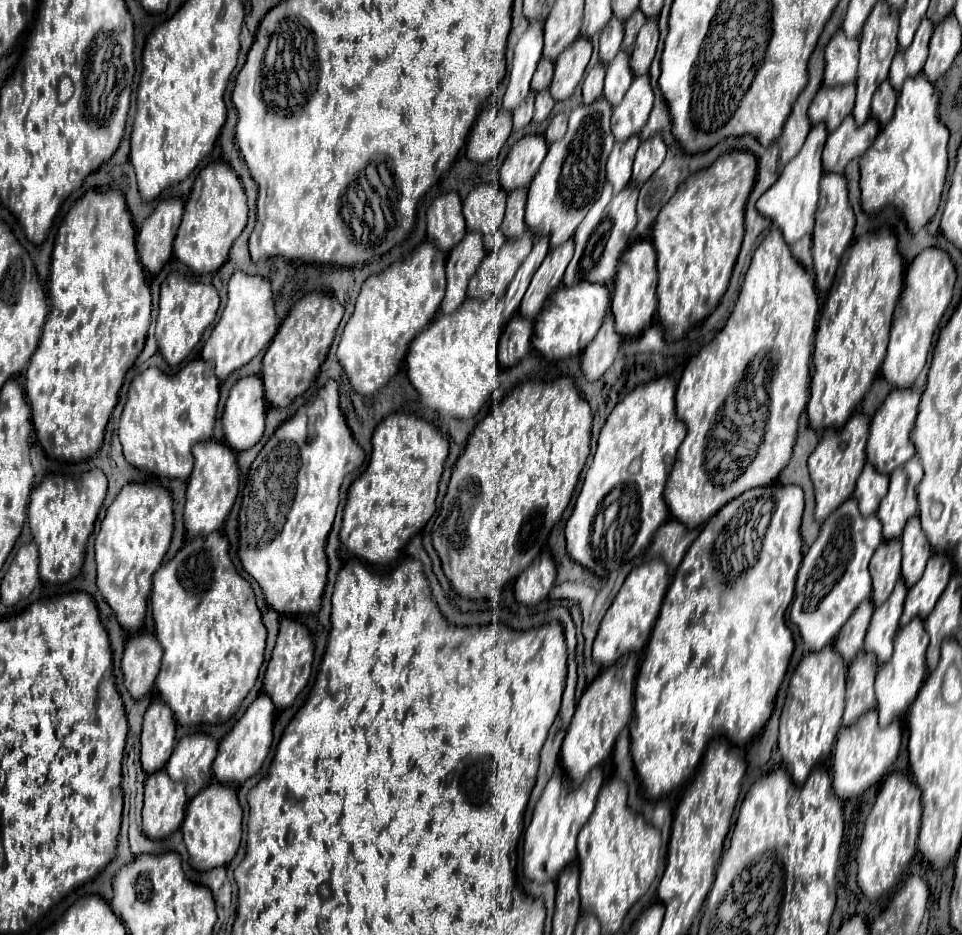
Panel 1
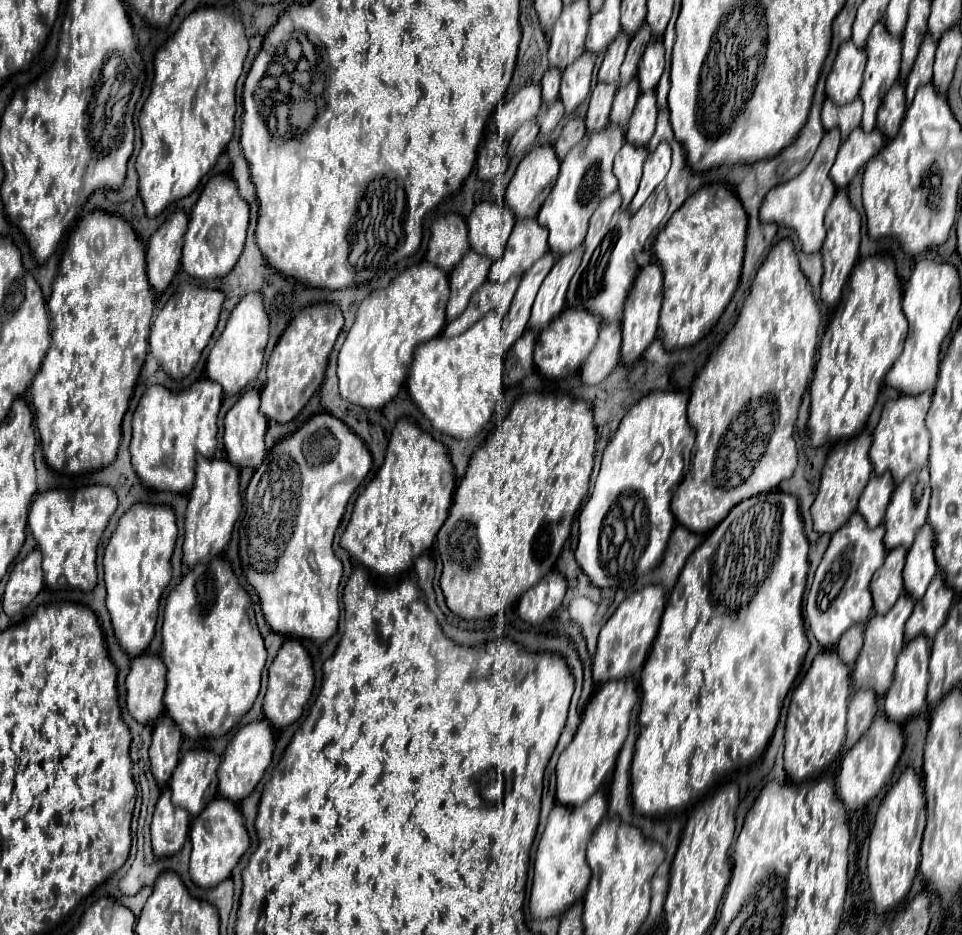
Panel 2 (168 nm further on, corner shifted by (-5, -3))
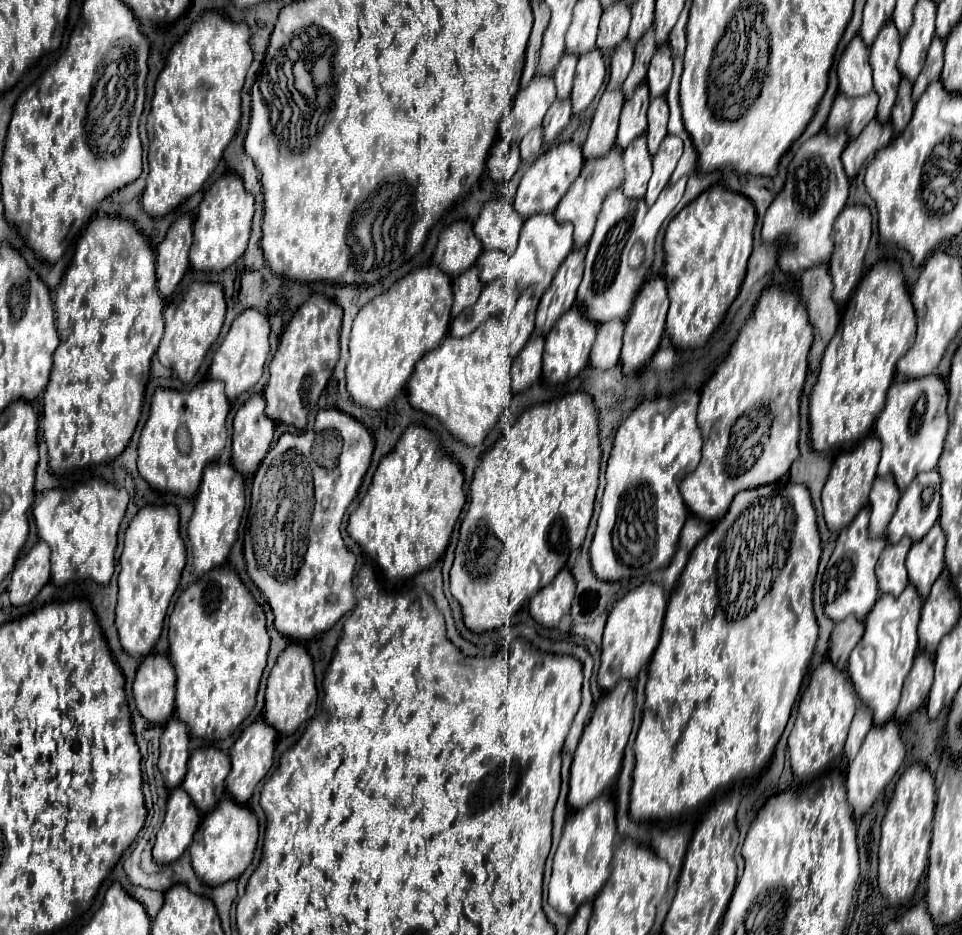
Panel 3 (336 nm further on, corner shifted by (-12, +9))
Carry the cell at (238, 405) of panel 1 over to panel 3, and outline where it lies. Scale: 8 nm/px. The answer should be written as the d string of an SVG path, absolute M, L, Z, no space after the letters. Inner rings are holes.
M252 395L234 417L232 465L246 477L252 477L272 445L274 421L266 415L262 395Z

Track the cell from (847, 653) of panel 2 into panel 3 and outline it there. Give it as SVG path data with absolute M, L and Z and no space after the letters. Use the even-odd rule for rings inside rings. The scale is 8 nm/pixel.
M848 617L840 623L836 623L834 631L832 631L832 641L830 641L830 661L838 667L838 669L846 669L848 657L852 653L852 649L858 645L858 641L864 635L864 621L856 619L856 617Z

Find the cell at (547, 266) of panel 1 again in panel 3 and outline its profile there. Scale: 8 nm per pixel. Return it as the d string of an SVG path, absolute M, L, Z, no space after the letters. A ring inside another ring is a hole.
M586 247L572 249L572 253L566 257L564 265L560 265L560 269L556 271L552 285L542 295L538 313L536 313L536 327L544 335L548 333L548 329L552 329L552 325L558 321L558 317L574 305L576 289L582 281L584 257L586 257Z

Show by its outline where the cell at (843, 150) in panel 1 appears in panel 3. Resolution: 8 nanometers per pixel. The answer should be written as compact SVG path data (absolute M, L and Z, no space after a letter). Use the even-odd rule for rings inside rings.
M872 119L864 131L852 139L844 153L842 153L842 163L844 163L844 171L850 179L856 177L856 173L860 171L860 167L864 165L864 161L868 157L872 157L876 151L880 151L884 145L888 145L892 141L892 123L878 123L876 119Z

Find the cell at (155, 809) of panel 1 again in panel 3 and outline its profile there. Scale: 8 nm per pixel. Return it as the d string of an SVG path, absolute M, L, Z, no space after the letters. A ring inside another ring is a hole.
M176 787L168 797L166 817L156 835L156 843L152 849L156 863L172 863L176 861L186 847L192 843L192 835L200 825L200 813L192 805L188 793Z

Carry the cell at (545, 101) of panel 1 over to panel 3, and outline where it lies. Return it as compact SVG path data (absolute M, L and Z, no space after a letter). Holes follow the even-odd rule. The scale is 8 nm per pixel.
M556 99L544 117L544 141L550 143L570 121L572 105L570 99Z

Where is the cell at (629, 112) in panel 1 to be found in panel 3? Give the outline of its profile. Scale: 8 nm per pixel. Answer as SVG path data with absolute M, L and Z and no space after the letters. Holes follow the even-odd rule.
M652 97L648 107L648 149L650 155L656 155L660 141L666 137L666 121L668 121L668 103L664 97Z

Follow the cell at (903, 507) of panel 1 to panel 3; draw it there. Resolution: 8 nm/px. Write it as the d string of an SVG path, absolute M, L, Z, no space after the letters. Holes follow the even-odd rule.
M938 471L918 473L902 493L898 509L888 525L888 541L896 543L904 535L920 541L940 515L940 475Z

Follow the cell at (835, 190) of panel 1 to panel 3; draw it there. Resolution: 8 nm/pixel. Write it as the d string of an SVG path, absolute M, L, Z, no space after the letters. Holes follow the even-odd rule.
M850 205L838 215L838 219L834 223L834 233L832 233L834 253L830 257L830 275L832 275L832 283L834 283L832 297L836 303L844 303L850 297L850 293L854 291L854 287L858 285L858 281L864 273L864 253L868 249L870 235L872 235L872 217L870 217L868 207Z

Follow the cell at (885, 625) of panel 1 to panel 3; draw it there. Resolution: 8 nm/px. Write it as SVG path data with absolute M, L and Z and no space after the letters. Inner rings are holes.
M908 585L900 597L880 595L874 609L868 613L866 631L848 661L848 677L854 683L854 691L864 705L874 711L874 725L884 725L894 717L900 701L900 691L906 675L910 673L912 661L918 651L916 625L920 621L922 597L914 585ZM868 651L868 653L866 653ZM870 651L874 653L870 663Z

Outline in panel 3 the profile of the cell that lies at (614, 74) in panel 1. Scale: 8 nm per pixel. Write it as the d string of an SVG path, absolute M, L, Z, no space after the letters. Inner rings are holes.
M640 83L636 87L636 91L632 93L632 97L628 97L624 101L622 113L620 113L618 137L616 137L616 145L620 147L620 151L624 147L628 147L628 143L632 143L638 135L642 135L646 131L648 101L650 101L650 93L648 93L646 83Z

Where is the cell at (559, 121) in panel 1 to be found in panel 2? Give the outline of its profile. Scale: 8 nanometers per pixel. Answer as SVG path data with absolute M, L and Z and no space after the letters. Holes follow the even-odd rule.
M571 119L571 121L563 127L561 137L559 137L557 143L555 143L557 157L563 159L563 157L569 153L569 149L581 141L581 137L583 137L585 133L587 133L585 121L583 121L583 119Z

